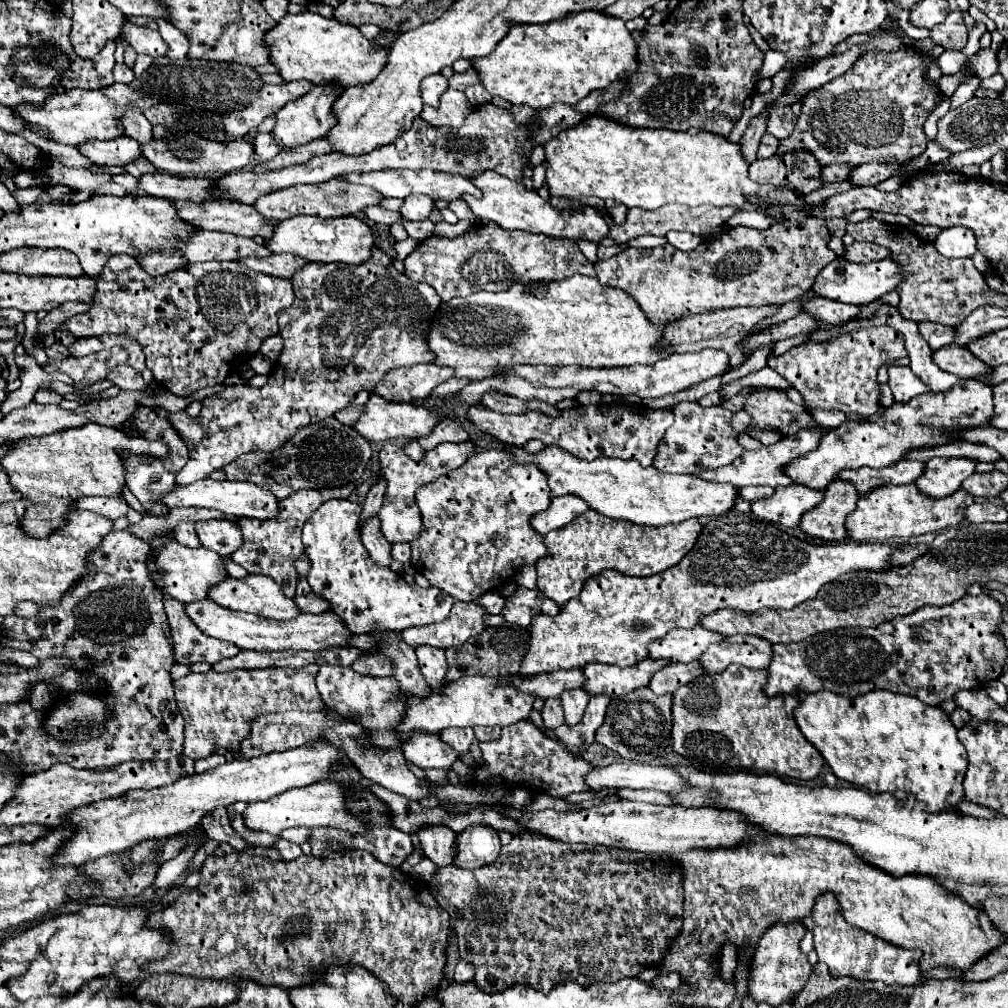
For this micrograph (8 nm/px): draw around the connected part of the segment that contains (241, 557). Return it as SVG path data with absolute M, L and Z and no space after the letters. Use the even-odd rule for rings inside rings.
M353 484L341 488L321 488L321 490L299 490L279 502L279 516L275 520L255 520L255 518L239 518L239 528L243 532L243 546L231 554L233 562L243 566L249 574L267 574L271 576L285 596L295 596L295 584L299 580L295 572L295 560L303 556L301 544L301 528L311 518L311 514L331 498L347 498L353 492Z

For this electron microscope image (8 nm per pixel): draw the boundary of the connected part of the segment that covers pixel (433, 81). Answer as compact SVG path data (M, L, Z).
M433 74L427 76L421 84L421 92L423 92L423 102L429 106L439 106L439 96L447 90L447 78L443 74Z

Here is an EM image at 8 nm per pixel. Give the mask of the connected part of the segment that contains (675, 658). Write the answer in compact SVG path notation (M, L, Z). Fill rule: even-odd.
M701 626L695 628L675 628L667 632L667 636L653 640L647 646L649 658L667 660L667 662L693 662L697 660L711 642L723 640L721 634L709 632Z

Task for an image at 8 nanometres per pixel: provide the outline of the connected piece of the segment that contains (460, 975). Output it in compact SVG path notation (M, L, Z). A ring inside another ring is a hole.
M459 958L453 978L455 978L455 982L471 982L473 980L473 972L475 972L475 968L471 968L471 962Z

